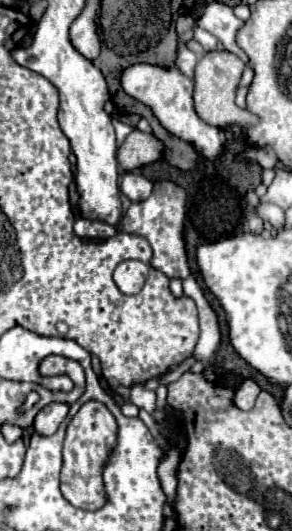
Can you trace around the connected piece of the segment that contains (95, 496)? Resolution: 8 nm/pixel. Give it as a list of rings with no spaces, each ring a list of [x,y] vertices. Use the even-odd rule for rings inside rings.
[[[84,403],[78,413],[72,417],[66,437],[64,437],[64,465],[60,473],[60,489],[62,495],[76,507],[96,511],[106,505],[106,489],[102,480],[102,470],[106,467],[106,459],[110,459],[110,451],[114,451],[114,443],[118,441],[118,425],[112,413],[102,403]]]

